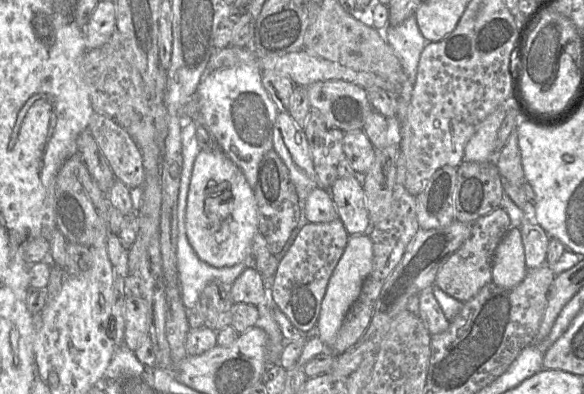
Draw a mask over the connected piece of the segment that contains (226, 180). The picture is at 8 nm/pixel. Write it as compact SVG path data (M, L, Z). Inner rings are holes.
M221 148L201 149L193 164L186 207L187 239L198 258L215 268L250 262L252 241L257 232L254 189L240 168Z

